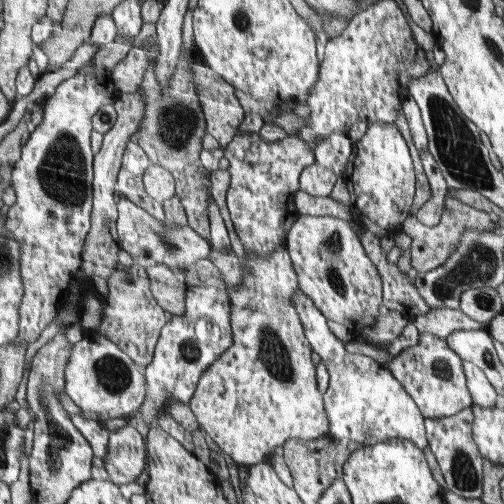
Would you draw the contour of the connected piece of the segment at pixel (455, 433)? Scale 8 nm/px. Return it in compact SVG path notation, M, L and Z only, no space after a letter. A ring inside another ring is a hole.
M472 406L452 416L442 418L425 418L425 433L427 446L440 465L444 482L450 492L462 498L482 498L482 478L484 475L484 460L479 454L472 434L474 413Z

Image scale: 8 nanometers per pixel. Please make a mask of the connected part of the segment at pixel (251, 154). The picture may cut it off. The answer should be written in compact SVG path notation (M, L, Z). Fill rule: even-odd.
M254 131L242 132L242 134L236 132L235 138L224 149L224 158L228 160L227 170L230 172L230 186L226 193L226 202L236 234L242 242L245 253L254 252L268 258L278 248L287 246L286 236L292 224L295 224L301 216L295 206L295 195L300 191L299 179L304 168L315 163L315 154L310 149L310 145L300 137L288 136L276 142L271 140L266 142L262 140L258 131Z

